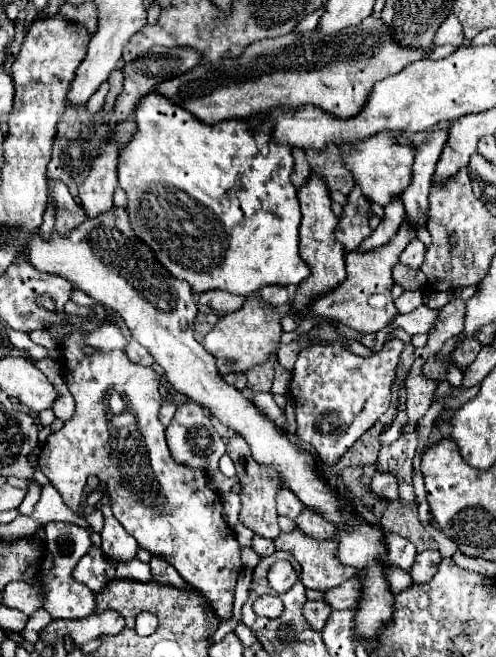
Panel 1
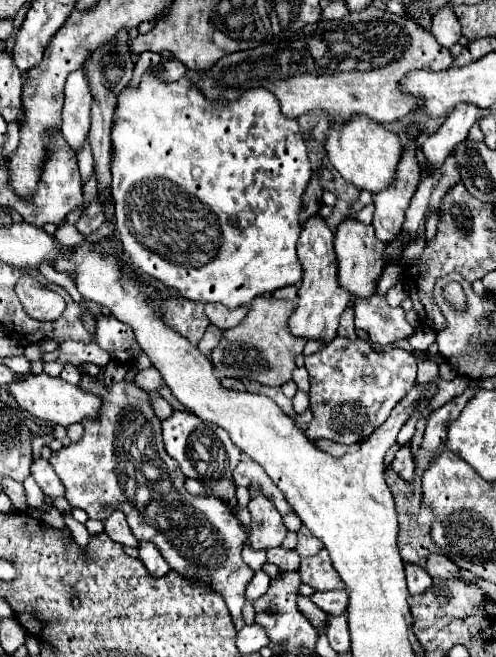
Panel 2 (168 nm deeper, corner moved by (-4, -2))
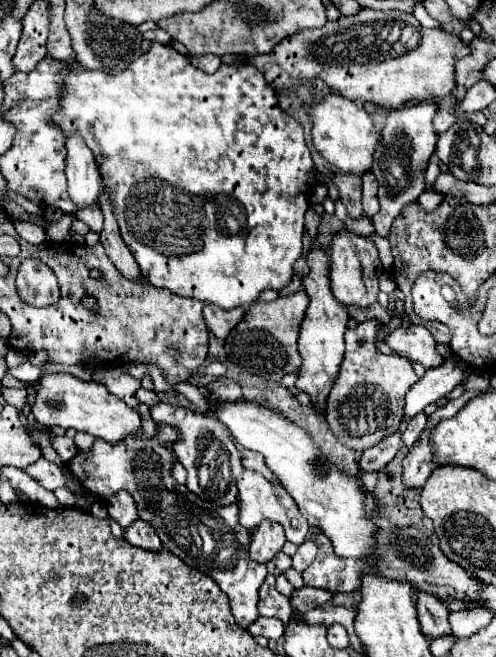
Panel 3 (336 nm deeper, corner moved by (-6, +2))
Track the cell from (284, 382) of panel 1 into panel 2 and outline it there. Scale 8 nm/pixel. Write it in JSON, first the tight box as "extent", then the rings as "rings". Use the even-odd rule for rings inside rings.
{"extent":[210,296,306,386],"rings":[[[268,296],[254,298],[246,318],[238,326],[222,332],[222,338],[210,356],[216,374],[220,378],[250,378],[270,386],[282,386],[292,380],[294,358],[306,346],[304,338],[294,338],[288,330],[288,318],[292,310],[294,302],[288,300],[276,300]]]}

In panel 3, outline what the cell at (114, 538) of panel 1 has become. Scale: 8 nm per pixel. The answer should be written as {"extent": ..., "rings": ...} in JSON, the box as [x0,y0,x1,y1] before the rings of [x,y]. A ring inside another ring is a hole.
{"extent":[106,490,138,528],"rings":[[[120,490],[116,492],[112,498],[106,500],[108,502],[108,514],[124,528],[124,526],[130,526],[136,518],[138,518],[138,508],[136,508],[136,502],[134,498],[126,492],[126,490]]]}

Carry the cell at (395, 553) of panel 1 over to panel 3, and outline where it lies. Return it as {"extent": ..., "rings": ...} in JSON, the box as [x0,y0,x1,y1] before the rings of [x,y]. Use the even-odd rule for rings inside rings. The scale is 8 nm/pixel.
{"extent":[418,592,452,640],"rings":[[[418,592],[418,620],[424,636],[428,640],[442,638],[442,636],[452,636],[450,622],[448,622],[448,608],[440,604],[438,598],[432,594]]]}

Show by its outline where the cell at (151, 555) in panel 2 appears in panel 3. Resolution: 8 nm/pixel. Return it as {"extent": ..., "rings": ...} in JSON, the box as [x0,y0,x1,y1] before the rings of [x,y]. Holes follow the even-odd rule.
{"extent":[124,518,162,550],"rings":[[[138,518],[136,522],[132,522],[128,528],[124,528],[124,540],[128,540],[130,544],[136,544],[140,548],[150,548],[150,550],[160,550],[162,548],[162,542],[156,534],[156,530],[144,522],[142,518]]]}

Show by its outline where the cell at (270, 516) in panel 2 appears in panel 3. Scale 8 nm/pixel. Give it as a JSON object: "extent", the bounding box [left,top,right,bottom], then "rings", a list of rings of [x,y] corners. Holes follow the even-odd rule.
{"extent":[250,522,286,564],"rings":[[[262,522],[260,530],[256,530],[256,534],[252,534],[250,558],[254,562],[266,564],[282,550],[284,542],[286,542],[284,530],[280,530],[280,526],[276,526],[276,522]]]}

